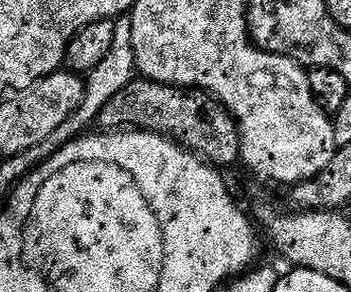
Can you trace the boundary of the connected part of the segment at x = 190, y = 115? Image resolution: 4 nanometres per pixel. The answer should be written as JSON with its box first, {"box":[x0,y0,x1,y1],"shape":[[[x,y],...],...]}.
{"box":[107,77,239,169],"shape":[[[134,77],[126,87],[119,89],[119,93],[115,93],[115,97],[111,97],[111,101],[107,101],[107,106],[117,111],[117,119],[113,119],[117,129],[153,131],[180,143],[221,169],[231,163],[227,148],[239,147],[236,119],[220,101],[203,91]]]}

